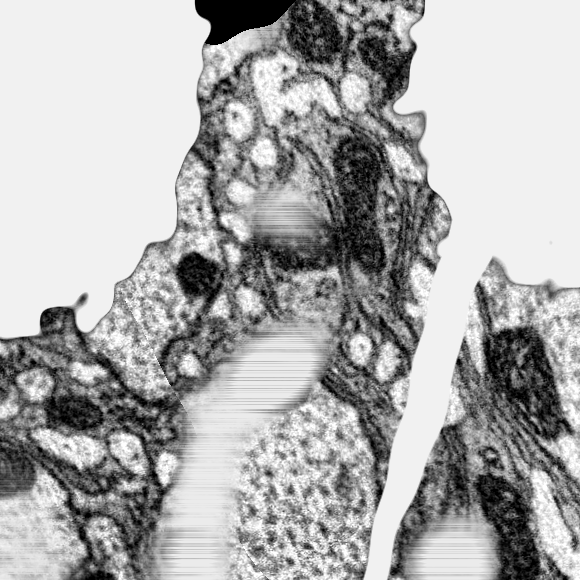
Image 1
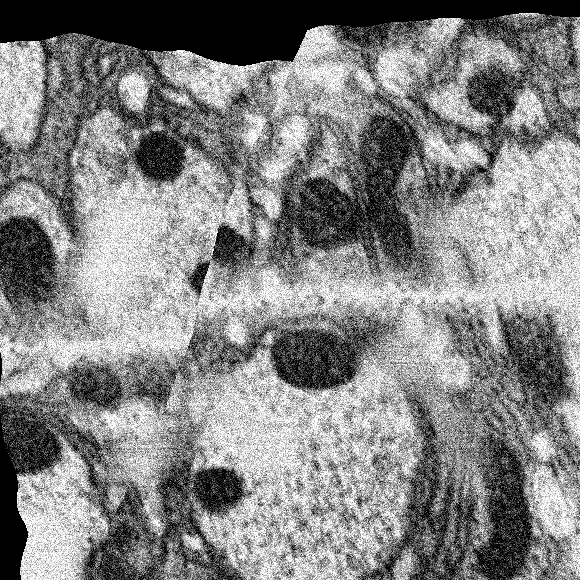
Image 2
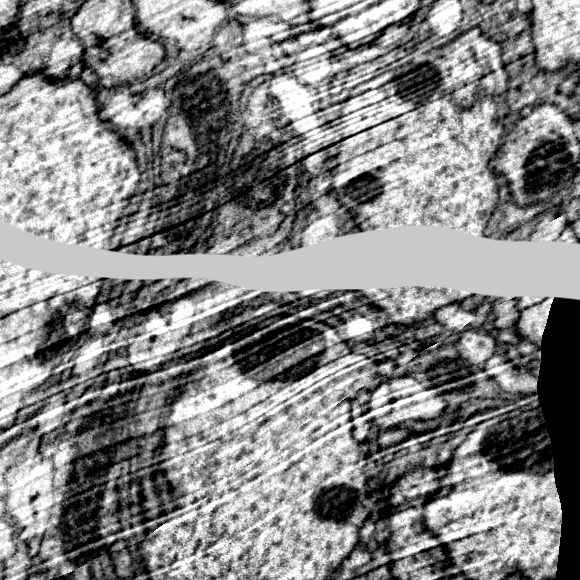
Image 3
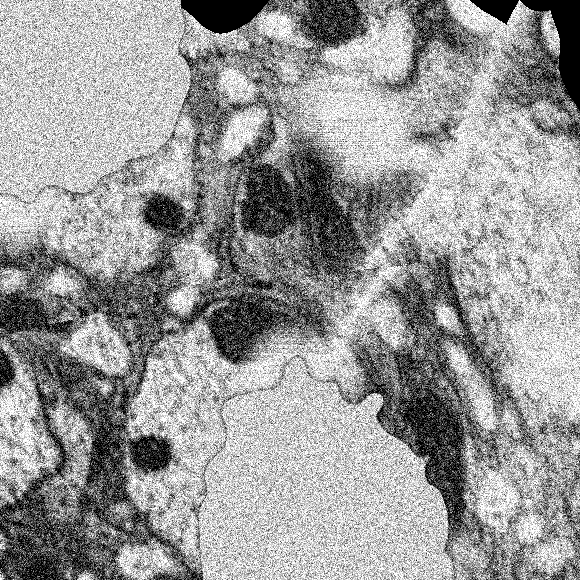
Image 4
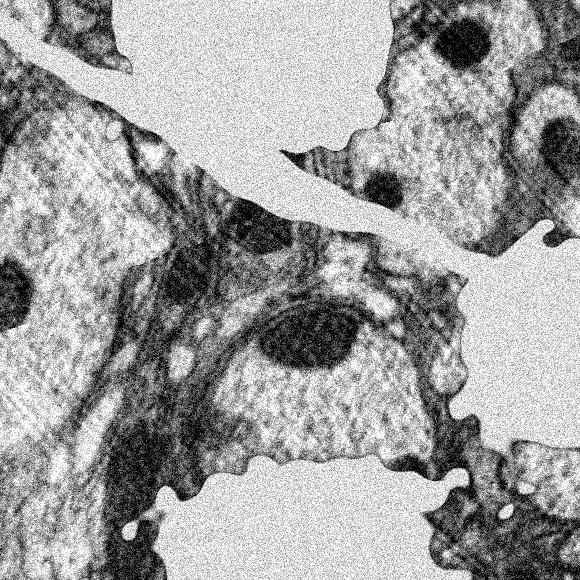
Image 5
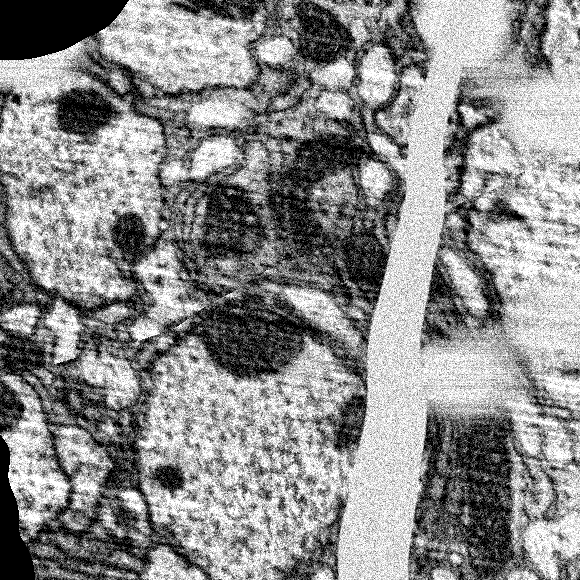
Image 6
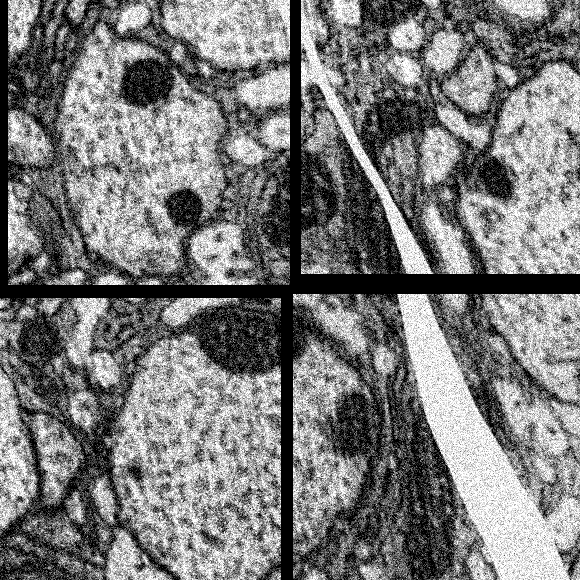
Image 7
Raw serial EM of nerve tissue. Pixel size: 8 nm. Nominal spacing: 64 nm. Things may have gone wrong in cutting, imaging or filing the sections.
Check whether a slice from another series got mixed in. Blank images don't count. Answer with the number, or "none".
none

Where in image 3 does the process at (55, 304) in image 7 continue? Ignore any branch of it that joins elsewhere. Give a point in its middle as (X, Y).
(475, 347)

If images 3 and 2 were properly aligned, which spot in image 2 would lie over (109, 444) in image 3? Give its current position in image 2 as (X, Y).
(484, 459)

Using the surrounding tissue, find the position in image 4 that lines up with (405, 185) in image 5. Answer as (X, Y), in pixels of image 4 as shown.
(141, 202)

